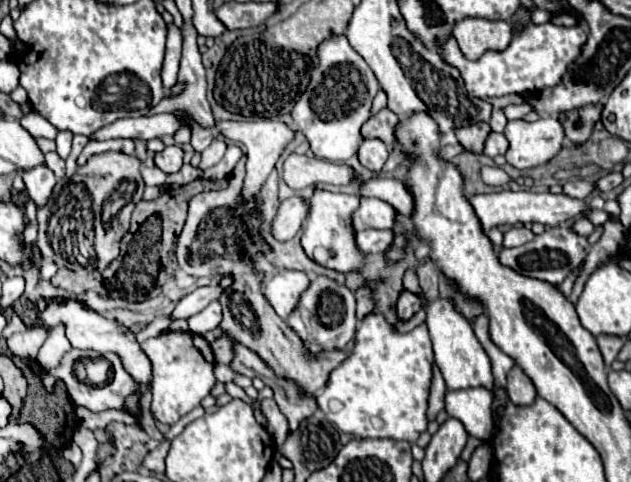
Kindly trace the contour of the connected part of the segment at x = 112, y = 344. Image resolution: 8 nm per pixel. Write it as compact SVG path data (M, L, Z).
M52 299L50 305L48 305L44 311L40 311L38 317L40 317L40 319L44 321L44 325L48 325L48 327L56 327L58 323L66 323L66 337L68 337L68 341L72 343L72 347L92 349L92 351L96 351L96 353L108 353L108 351L112 351L112 353L116 353L116 355L120 357L122 367L124 367L124 369L130 373L130 377L138 383L138 391L136 391L134 395L130 395L130 399L126 399L124 411L130 413L130 415L134 415L136 421L138 421L138 425L142 427L142 423L140 423L140 413L142 413L142 409L140 409L140 399L142 399L144 391L148 391L148 387L150 387L150 383L152 383L152 367L150 367L150 359L146 359L146 353L140 349L140 345L138 345L138 341L136 341L136 335L134 335L126 325L122 325L122 323L118 323L118 321L114 321L114 319L106 319L106 317L98 315L96 311L86 309L86 307L84 307L82 303L78 303L76 299Z

